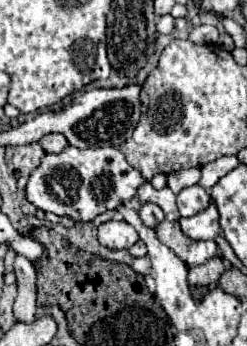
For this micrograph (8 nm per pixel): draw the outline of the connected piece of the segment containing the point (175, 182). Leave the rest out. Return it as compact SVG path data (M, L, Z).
M184 169L178 173L170 173L168 175L168 187L172 189L184 189L188 185L192 185L194 181L200 181L200 169Z

